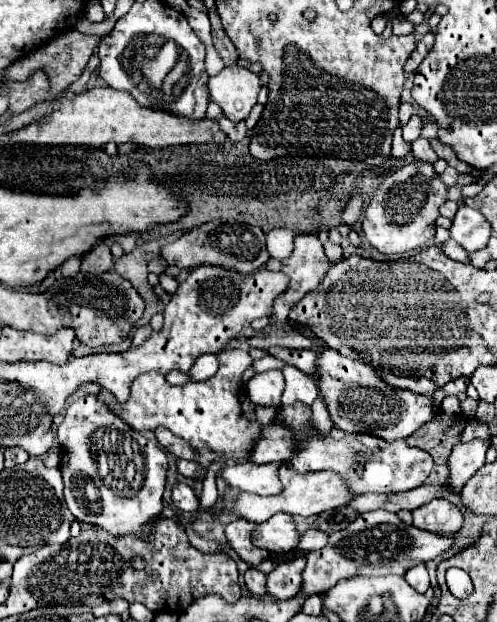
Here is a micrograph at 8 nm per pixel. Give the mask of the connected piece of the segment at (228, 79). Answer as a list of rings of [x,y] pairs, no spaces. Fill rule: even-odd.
[[[238,65],[224,67],[208,81],[210,99],[218,103],[230,121],[242,121],[256,105],[260,77]]]

